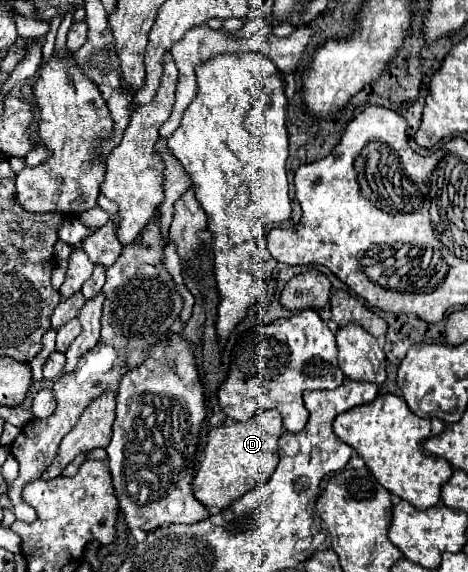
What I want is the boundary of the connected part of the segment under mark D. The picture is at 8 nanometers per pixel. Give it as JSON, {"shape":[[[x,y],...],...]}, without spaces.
{"shape":[[[261,410],[249,422],[233,422],[231,426],[211,428],[203,452],[205,458],[201,460],[193,480],[193,494],[197,500],[207,508],[225,510],[245,492],[267,482],[279,462],[277,440],[281,434],[283,422],[277,410]]]}

